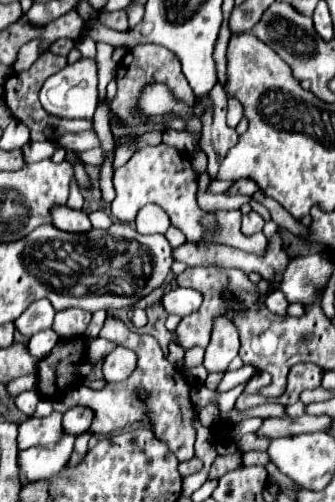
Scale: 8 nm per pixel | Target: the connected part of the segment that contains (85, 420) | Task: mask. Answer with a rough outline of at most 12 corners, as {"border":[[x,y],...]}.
{"border":[[84,406],[70,408],[62,418],[64,434],[88,430],[94,412]]}

